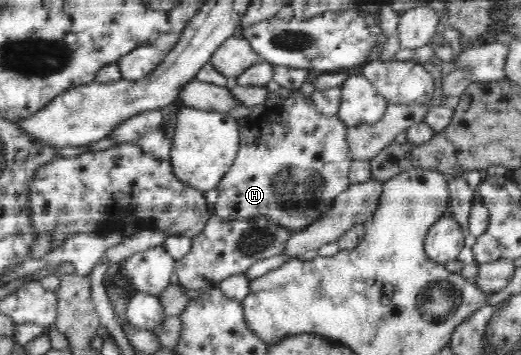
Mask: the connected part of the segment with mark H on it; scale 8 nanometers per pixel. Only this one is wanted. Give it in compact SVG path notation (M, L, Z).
M299 89L283 94L280 106L266 111L254 121L247 119L246 125L238 123L241 143L237 157L215 187L218 199L214 213L224 221L264 217L290 232L298 231L328 215L338 195L350 187L348 169L353 159L346 140L347 125L338 114L322 114L312 98L304 96Z

